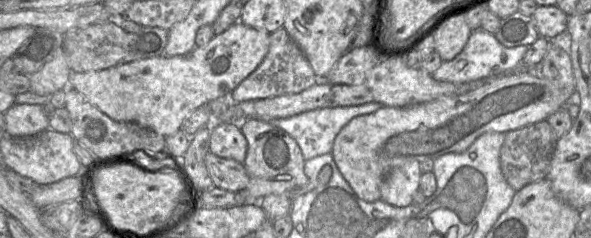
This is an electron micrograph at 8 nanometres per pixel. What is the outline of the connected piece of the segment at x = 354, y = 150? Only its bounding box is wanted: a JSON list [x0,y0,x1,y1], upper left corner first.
[332,70,566,202]

